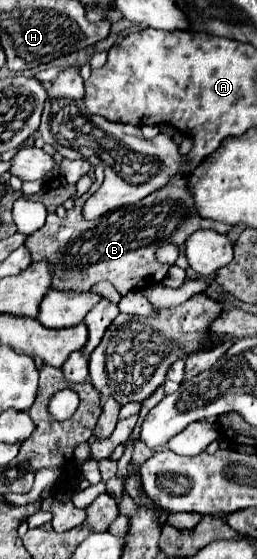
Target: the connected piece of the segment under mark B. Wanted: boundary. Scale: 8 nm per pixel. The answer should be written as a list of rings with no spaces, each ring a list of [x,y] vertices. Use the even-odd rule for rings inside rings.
[[[98,165],[95,167],[95,179],[90,189],[75,201],[73,209],[67,211],[65,219],[57,219],[57,215],[47,215],[45,225],[31,233],[25,241],[25,247],[31,253],[31,263],[45,259],[49,263],[49,271],[51,271],[51,289],[57,291],[89,291],[95,283],[99,281],[111,281],[115,285],[115,289],[121,295],[127,295],[127,291],[131,289],[143,289],[143,287],[151,287],[155,283],[161,283],[167,277],[169,265],[161,265],[155,259],[155,251],[157,247],[165,245],[165,243],[175,243],[179,247],[179,259],[175,265],[187,269],[187,259],[185,259],[185,239],[199,231],[199,229],[213,229],[217,233],[227,233],[231,227],[229,225],[221,225],[217,221],[209,221],[209,219],[201,219],[197,215],[197,211],[193,209],[193,199],[191,193],[187,189],[187,179],[183,175],[175,175],[165,187],[153,191],[151,195],[147,195],[145,199],[129,205],[129,207],[119,207],[115,211],[109,211],[93,221],[85,221],[82,216],[82,206],[85,201],[99,189],[99,185],[104,180],[104,167]]]

